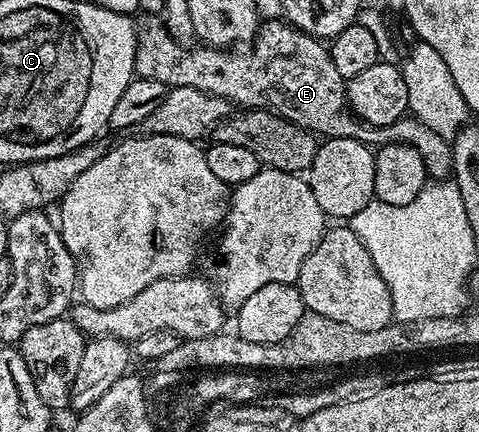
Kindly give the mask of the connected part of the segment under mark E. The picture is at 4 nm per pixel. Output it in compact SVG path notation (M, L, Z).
M275 19L265 20L263 24L259 26L258 32L251 42L250 48L252 50L249 53L240 53L244 51L229 51L228 49L214 49L211 47L188 47L179 45L171 35L168 34L168 28L163 25L159 20L152 21L149 25L141 24L136 34L136 77L153 77L158 83L162 83L165 87L171 87L177 89L178 87L194 87L198 91L204 91L209 93L211 97L221 97L226 99L233 106L243 107L244 109L265 109L268 113L278 115L282 119L286 119L290 123L294 123L298 127L308 130L313 135L319 135L321 138L327 139L330 137L341 137L342 139L358 139L363 145L369 147L379 147L381 145L389 145L395 141L403 141L405 145L414 147L418 151L418 155L422 155L424 160L424 166L428 168L429 178L432 179L444 179L452 173L452 146L447 140L444 140L440 135L436 135L434 131L430 131L429 127L426 127L425 123L419 121L416 116L405 115L396 121L392 125L367 125L366 122L360 120L355 113L352 112L348 104L348 90L346 88L346 79L342 75L338 75L337 69L334 67L334 63L330 59L328 54L328 45L323 40L310 36L308 33L304 33L302 30L296 28L294 25L288 24L287 20Z

